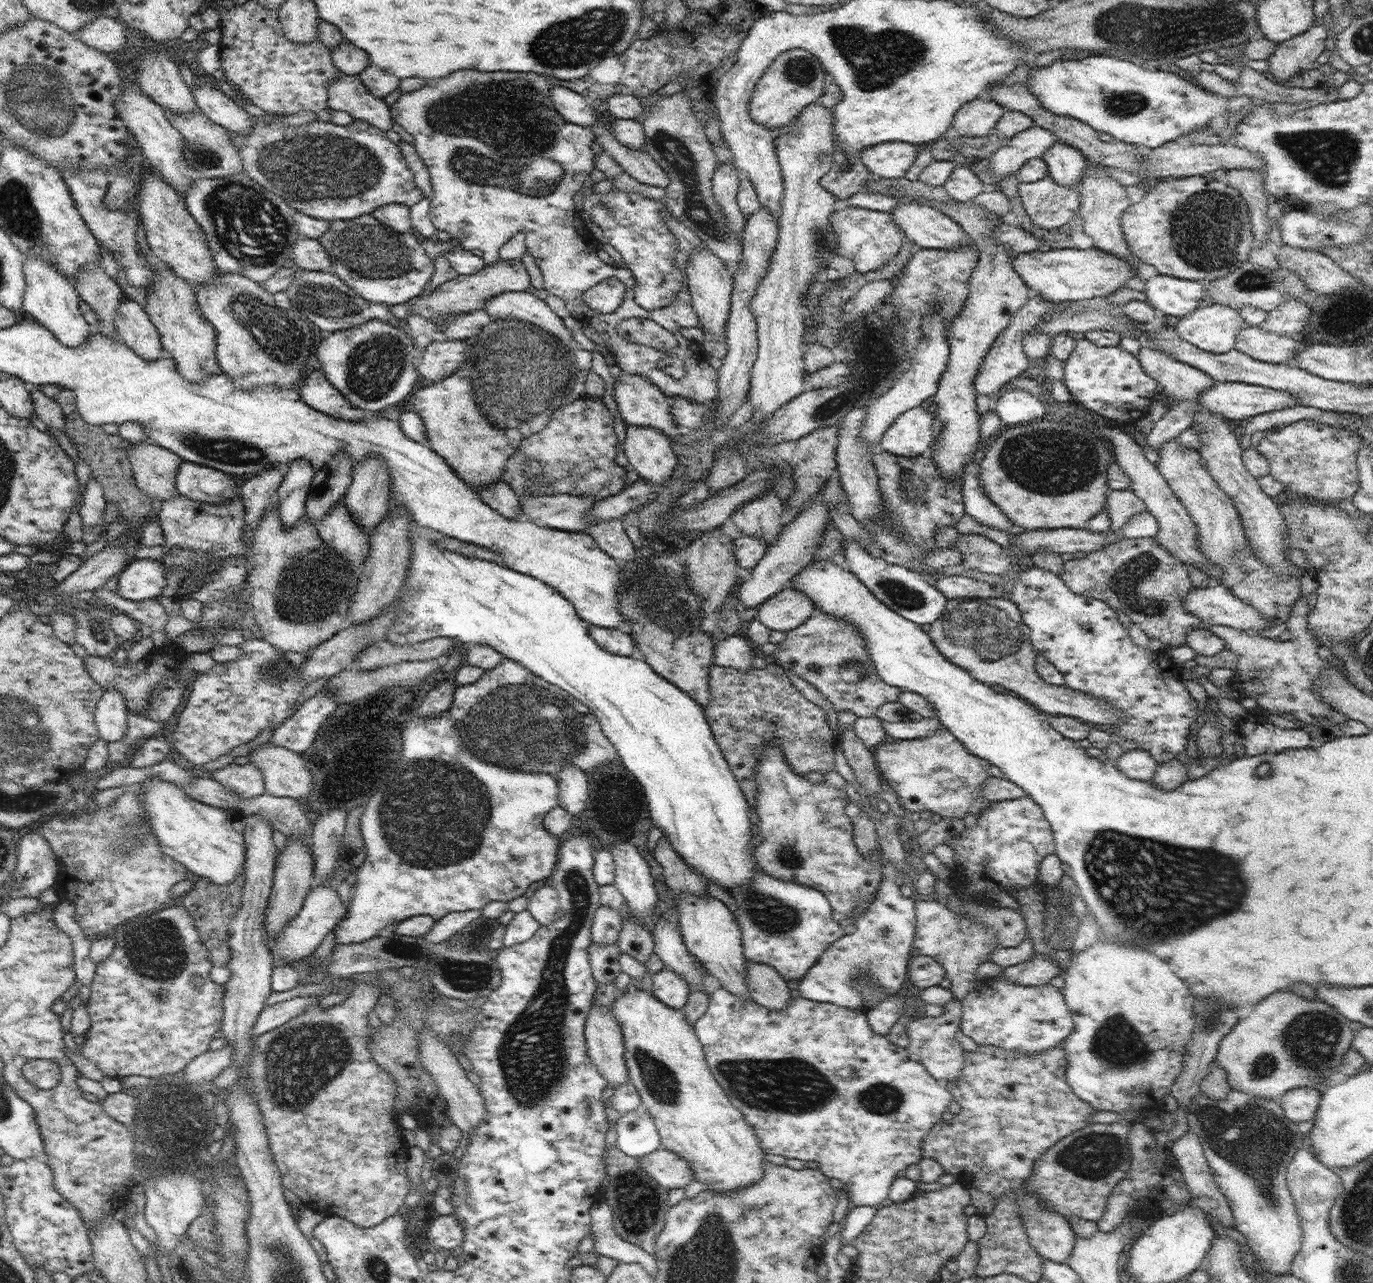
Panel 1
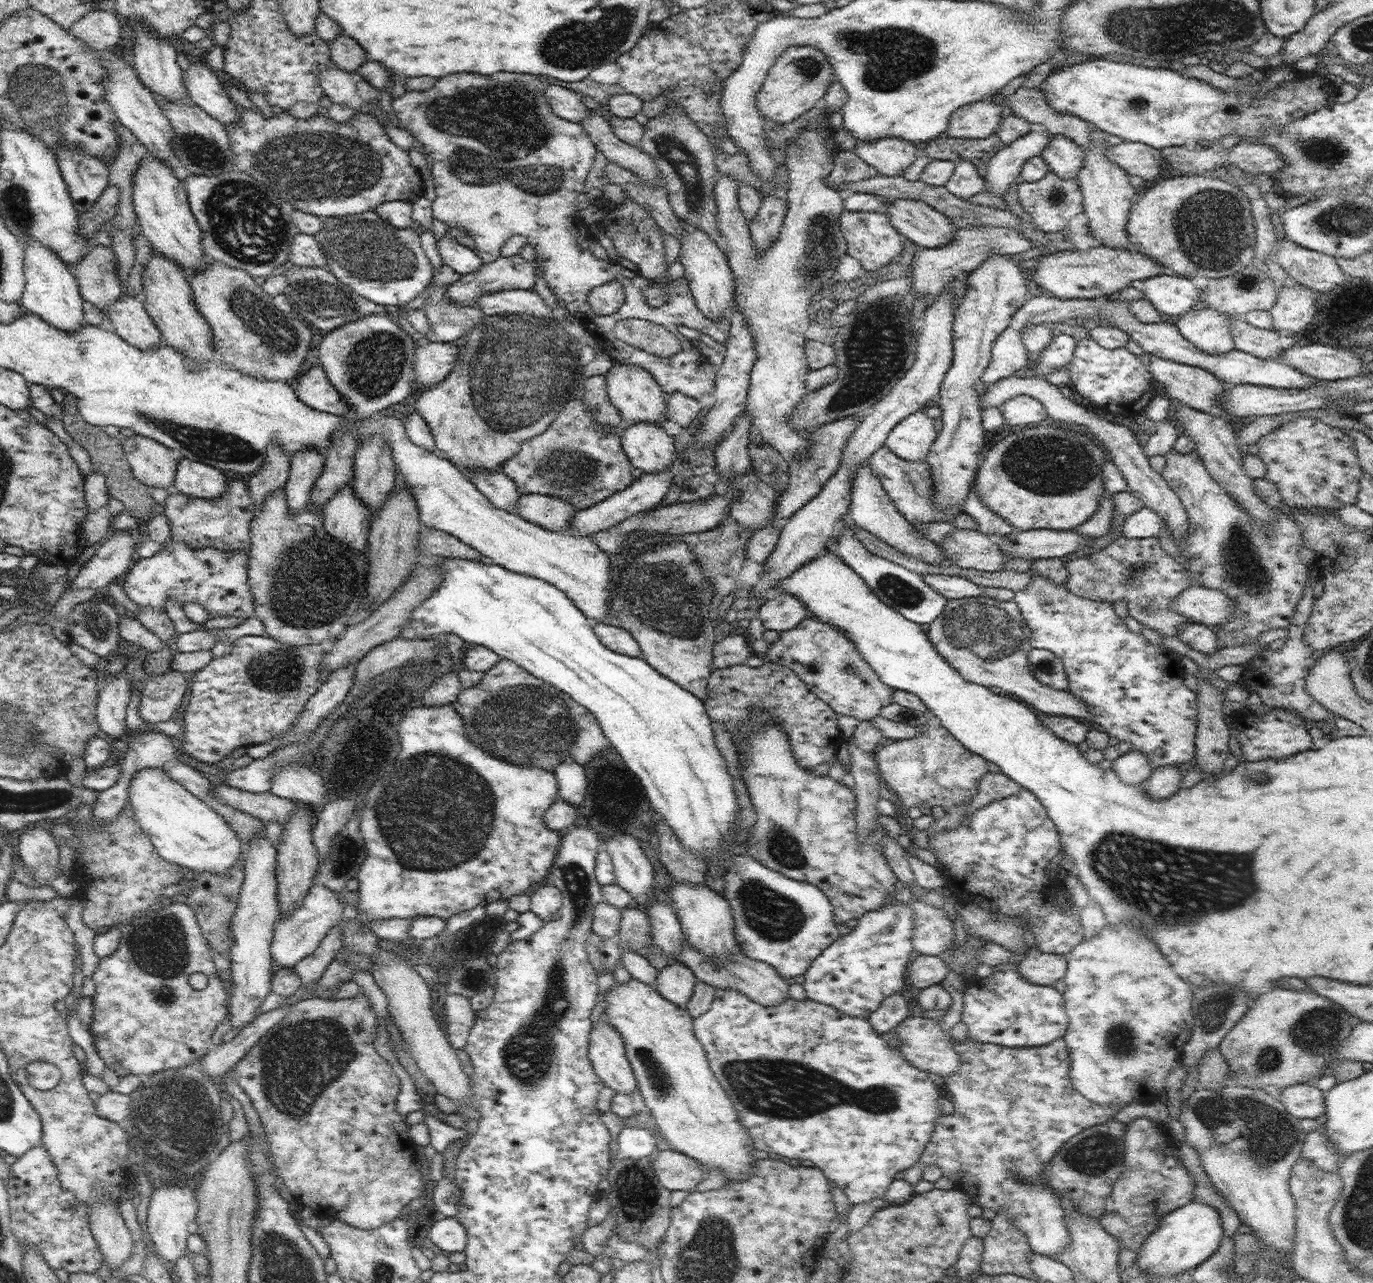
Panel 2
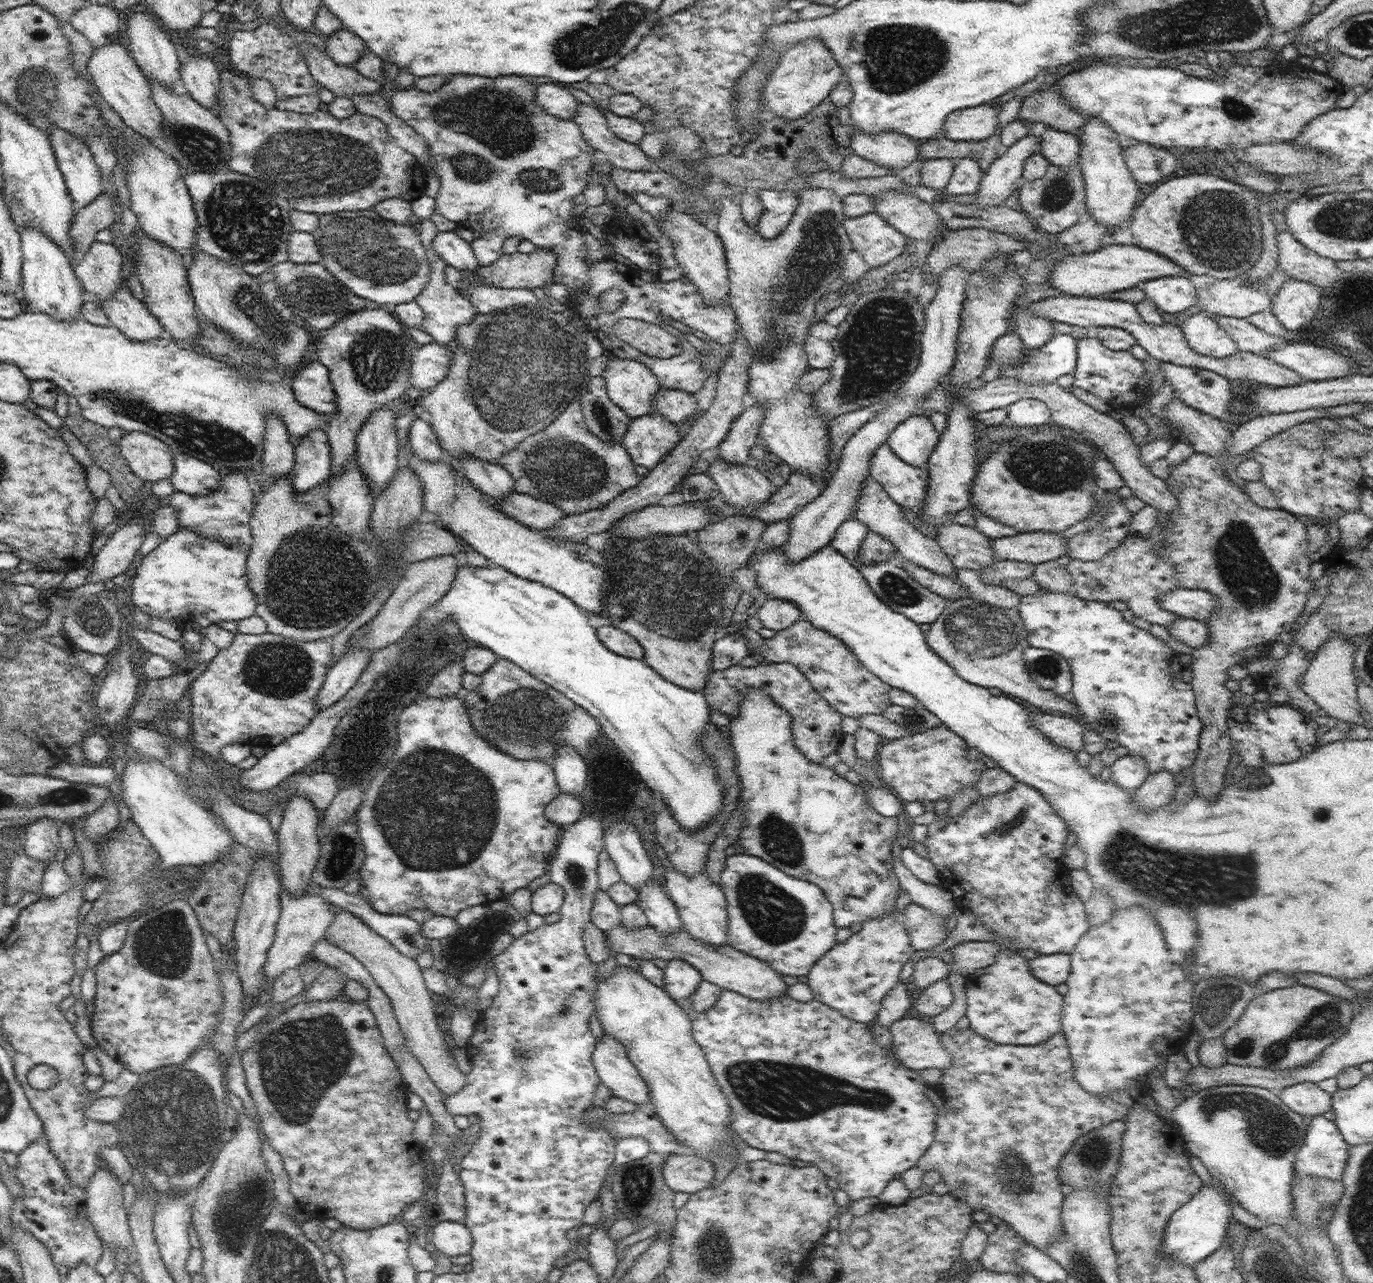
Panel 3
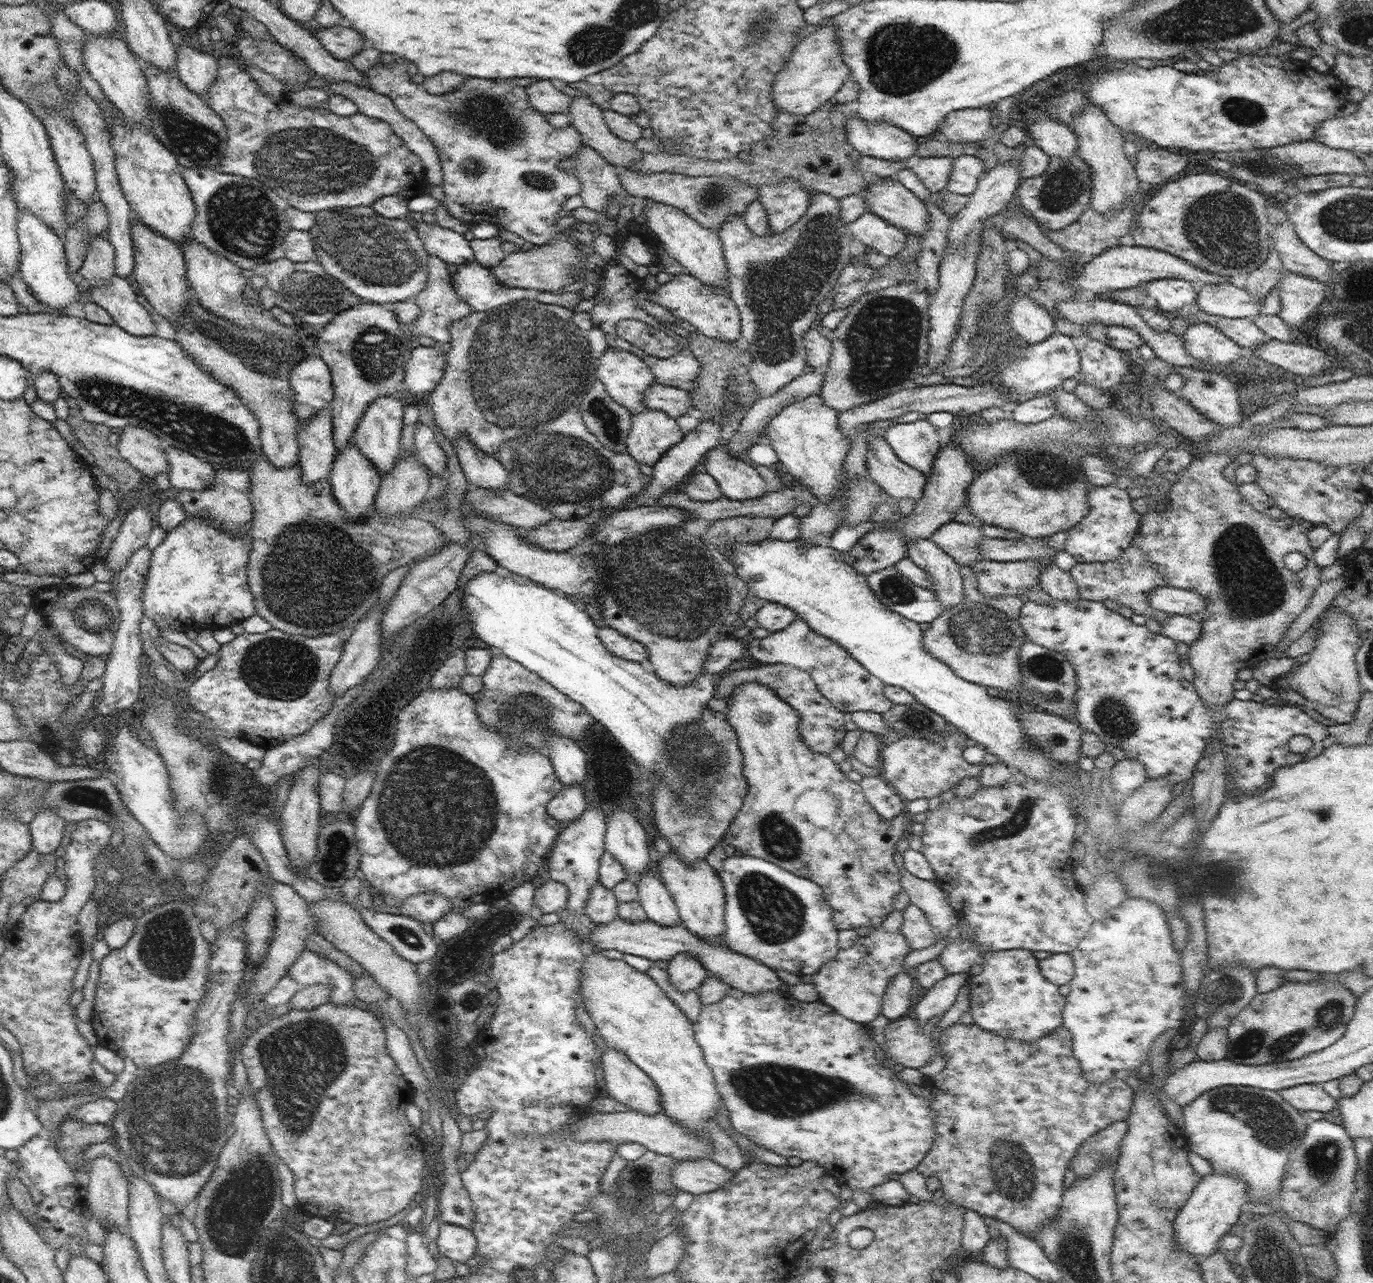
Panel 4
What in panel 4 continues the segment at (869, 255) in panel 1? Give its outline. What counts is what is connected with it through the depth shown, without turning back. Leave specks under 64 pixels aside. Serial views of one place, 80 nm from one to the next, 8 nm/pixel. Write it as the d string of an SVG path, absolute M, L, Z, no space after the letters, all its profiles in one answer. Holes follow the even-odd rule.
M871 211L862 214L846 227L852 231L851 238L860 240L870 252L897 258L899 252L905 247L906 231L885 222Z

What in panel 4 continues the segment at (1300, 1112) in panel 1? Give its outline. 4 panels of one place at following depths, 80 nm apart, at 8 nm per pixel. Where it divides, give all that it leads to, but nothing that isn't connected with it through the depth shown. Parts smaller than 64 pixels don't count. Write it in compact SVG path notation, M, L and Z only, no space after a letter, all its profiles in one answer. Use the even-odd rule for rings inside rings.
M1308 1083L1288 1087L1277 1091L1277 1094L1280 1094L1280 1097L1284 1098L1285 1102L1288 1102L1288 1105L1310 1116L1321 1116L1324 1113L1330 1113L1337 1109L1337 1100L1329 1096L1320 1083Z

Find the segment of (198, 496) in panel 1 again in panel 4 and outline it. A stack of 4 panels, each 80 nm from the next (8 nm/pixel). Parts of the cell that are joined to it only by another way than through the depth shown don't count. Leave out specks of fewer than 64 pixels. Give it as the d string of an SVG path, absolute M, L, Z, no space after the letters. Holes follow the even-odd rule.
M175 446L165 448L169 481L178 490L202 490L213 483L216 468L209 462Z

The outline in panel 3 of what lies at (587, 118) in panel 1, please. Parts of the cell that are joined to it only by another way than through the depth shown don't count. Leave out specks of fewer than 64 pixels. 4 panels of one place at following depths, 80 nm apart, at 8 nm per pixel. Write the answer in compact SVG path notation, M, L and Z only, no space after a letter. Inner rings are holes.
M542 83L535 88L537 103L552 116L560 119L574 118L579 101L568 92L568 87L556 83Z

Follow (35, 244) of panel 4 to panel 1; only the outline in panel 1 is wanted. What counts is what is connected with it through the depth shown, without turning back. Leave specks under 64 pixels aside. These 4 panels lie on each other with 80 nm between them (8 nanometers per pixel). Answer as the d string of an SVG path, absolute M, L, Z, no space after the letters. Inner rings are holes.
M32 255L23 264L25 293L23 311L52 331L56 338L66 346L75 347L83 343L92 332L91 325L83 317L79 303L82 301L72 279L62 276L55 266L38 255Z

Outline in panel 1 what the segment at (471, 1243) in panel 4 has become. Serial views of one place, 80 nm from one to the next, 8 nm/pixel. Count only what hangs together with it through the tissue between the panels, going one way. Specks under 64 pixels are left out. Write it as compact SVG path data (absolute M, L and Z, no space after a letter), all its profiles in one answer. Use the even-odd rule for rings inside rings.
M440 1215L429 1226L428 1237L436 1248L459 1251L464 1243L464 1228L452 1215Z

